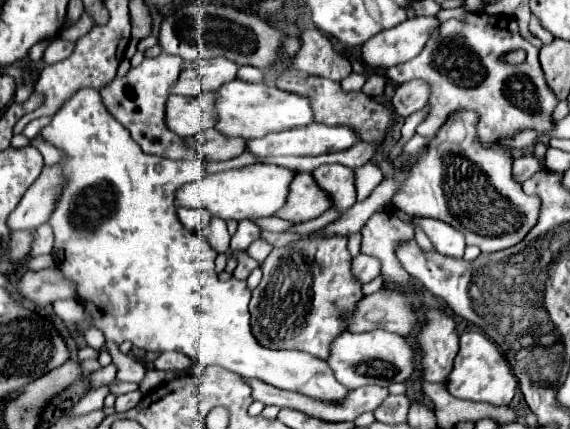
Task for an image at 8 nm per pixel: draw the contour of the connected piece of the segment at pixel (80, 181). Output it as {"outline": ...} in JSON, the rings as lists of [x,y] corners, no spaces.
{"outline":[[[80,88],[72,94],[42,130],[42,136],[66,152],[66,160],[62,162],[66,188],[60,198],[60,208],[56,208],[48,220],[56,238],[56,266],[66,278],[76,282],[78,298],[88,308],[92,322],[104,332],[106,340],[118,344],[130,340],[134,346],[154,352],[176,350],[202,366],[216,364],[244,378],[256,378],[270,386],[318,400],[336,402],[348,394],[348,388],[334,378],[332,368],[324,360],[300,350],[272,350],[256,340],[250,328],[250,290],[246,282],[218,280],[214,272],[216,252],[202,234],[184,230],[176,218],[176,190],[188,182],[200,180],[204,162],[172,162],[144,154],[128,130],[106,110],[100,92],[92,88]]]}

